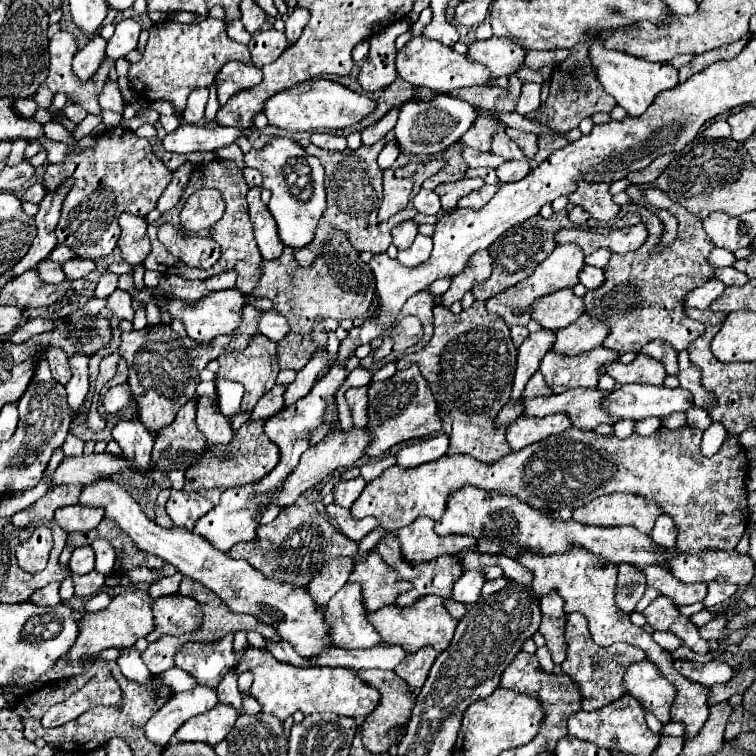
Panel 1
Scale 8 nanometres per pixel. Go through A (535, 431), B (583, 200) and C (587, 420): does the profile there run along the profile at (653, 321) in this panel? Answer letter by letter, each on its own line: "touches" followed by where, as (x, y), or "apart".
A: apart
B: touches (615, 215)
C: apart

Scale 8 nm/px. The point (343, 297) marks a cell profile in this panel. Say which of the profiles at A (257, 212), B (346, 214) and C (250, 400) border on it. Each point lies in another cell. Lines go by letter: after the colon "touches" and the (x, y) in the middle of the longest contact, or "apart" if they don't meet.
A: touches (275, 258)
B: touches (324, 247)
C: touches (277, 356)

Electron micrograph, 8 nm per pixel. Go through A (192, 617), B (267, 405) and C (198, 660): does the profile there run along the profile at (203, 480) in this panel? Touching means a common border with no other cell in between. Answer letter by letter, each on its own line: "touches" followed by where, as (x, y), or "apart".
A: apart
B: touches (258, 419)
C: apart

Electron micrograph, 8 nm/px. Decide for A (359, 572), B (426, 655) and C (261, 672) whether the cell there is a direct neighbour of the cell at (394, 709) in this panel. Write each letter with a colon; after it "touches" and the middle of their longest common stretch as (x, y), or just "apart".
A: apart
B: touches (404, 680)
C: touches (376, 690)

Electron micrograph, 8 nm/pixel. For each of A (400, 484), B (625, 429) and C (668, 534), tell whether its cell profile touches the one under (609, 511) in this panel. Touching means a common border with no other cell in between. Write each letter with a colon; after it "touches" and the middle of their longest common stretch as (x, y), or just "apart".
A: touches (625, 493)
B: apart
C: touches (654, 523)

